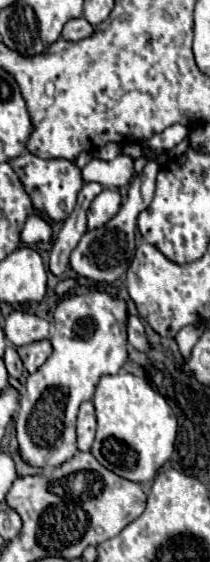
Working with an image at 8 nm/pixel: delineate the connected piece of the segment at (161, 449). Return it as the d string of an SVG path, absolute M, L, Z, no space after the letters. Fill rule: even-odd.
M119 372L115 376L107 374L99 378L93 406L97 416L97 434L91 454L121 478L137 484L151 482L157 470L171 458L177 436L177 420L167 399L155 392L147 380L129 372Z

